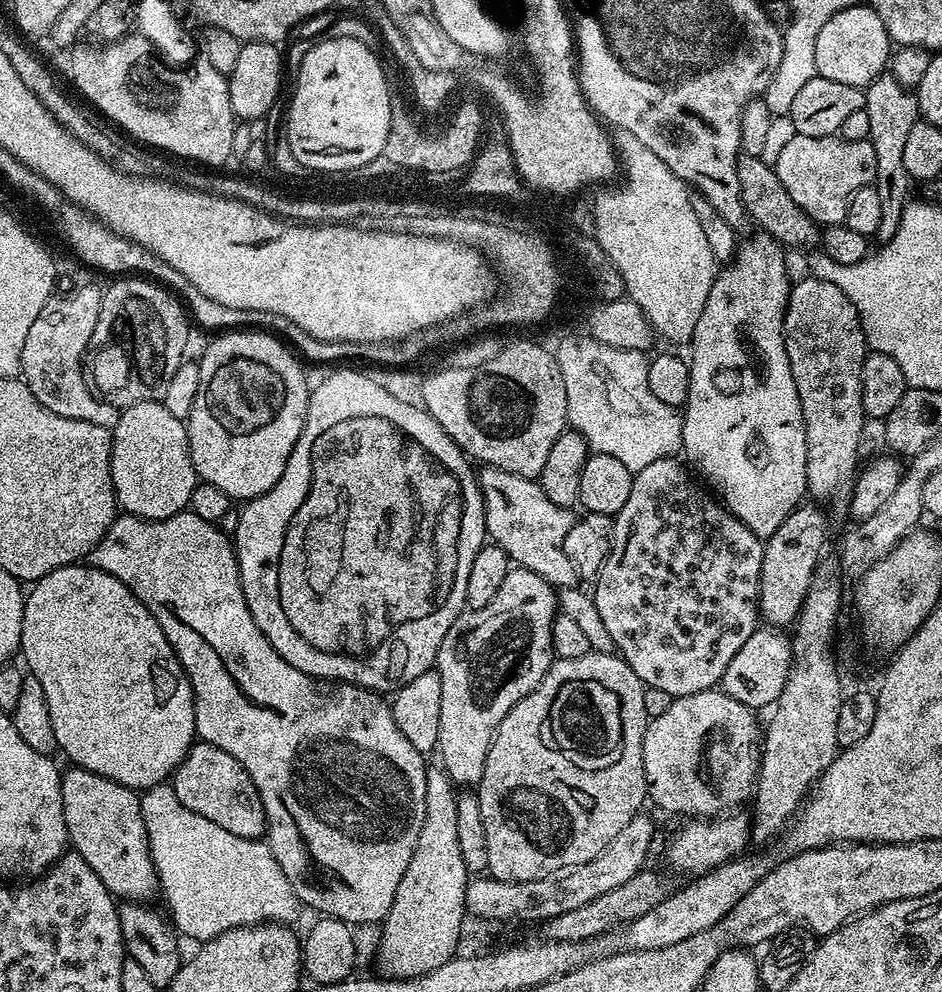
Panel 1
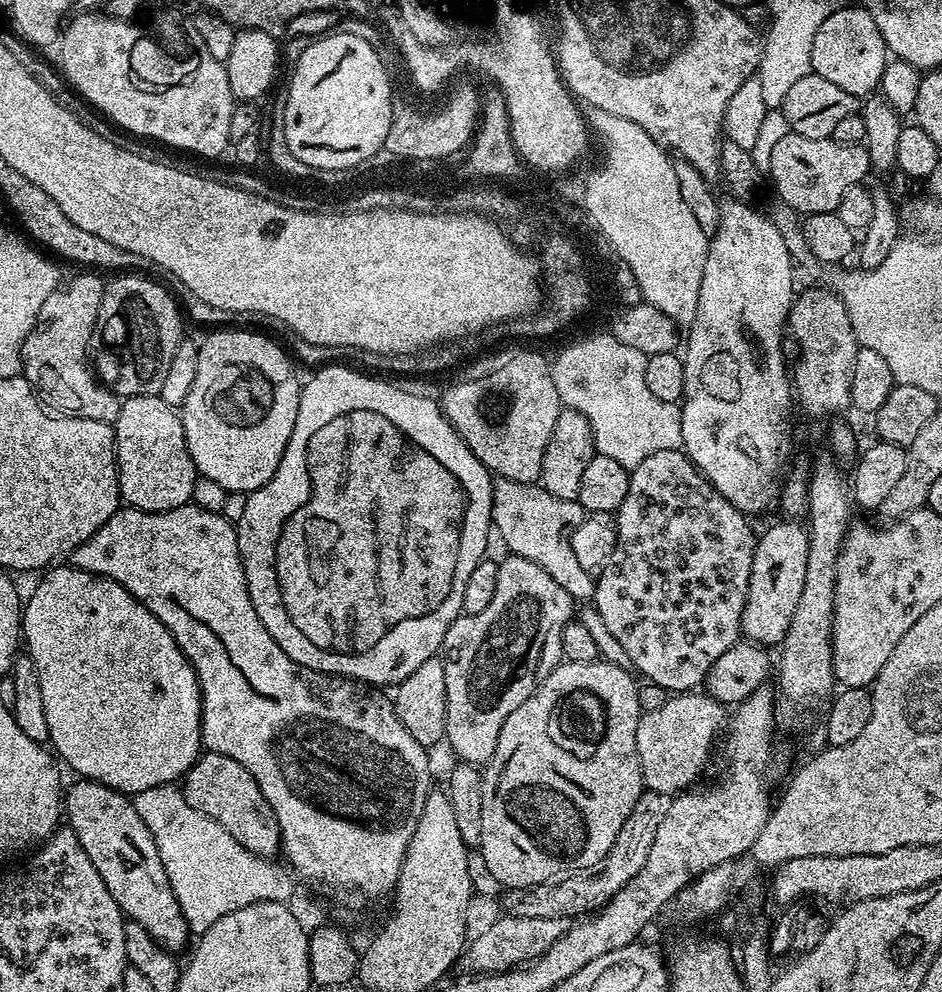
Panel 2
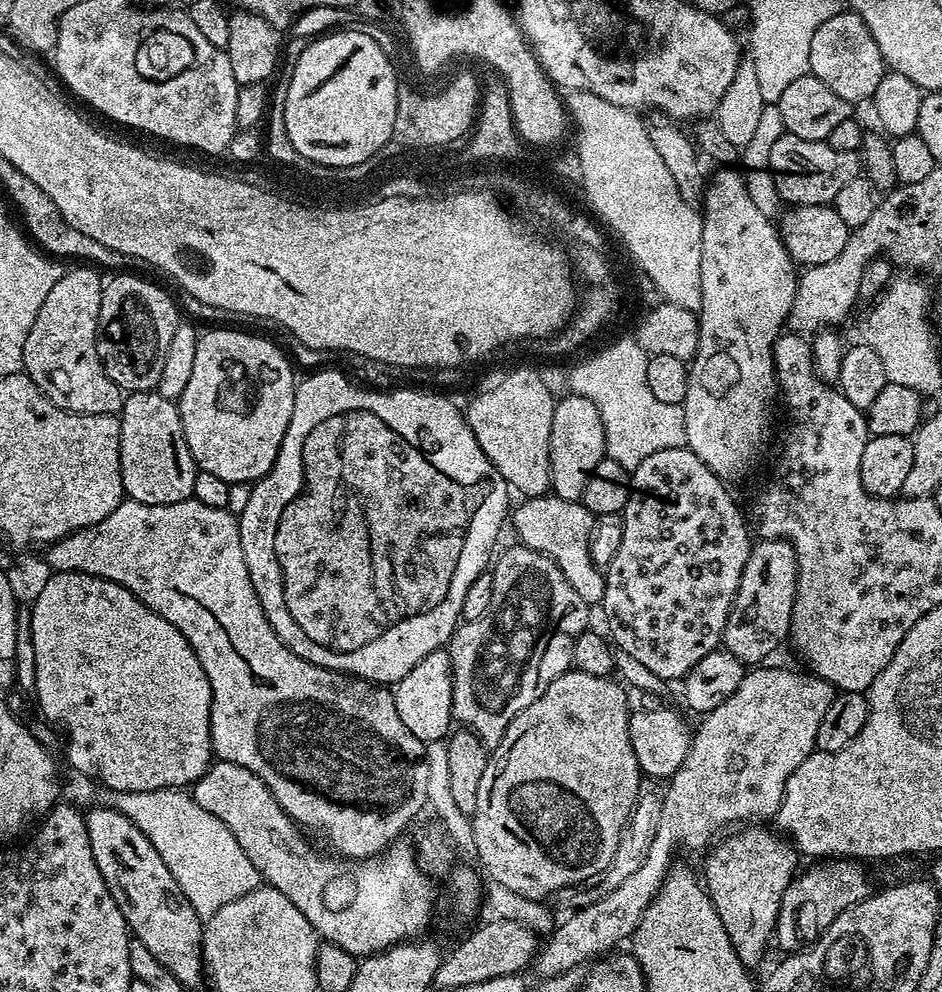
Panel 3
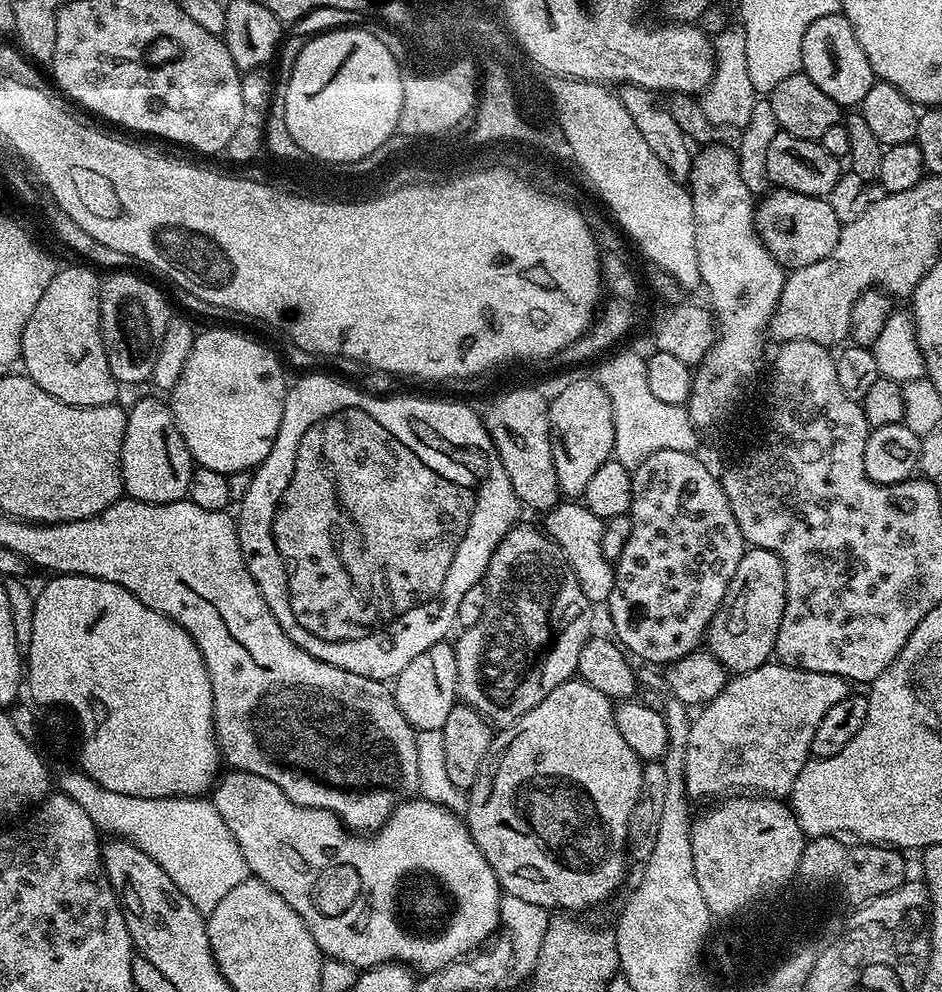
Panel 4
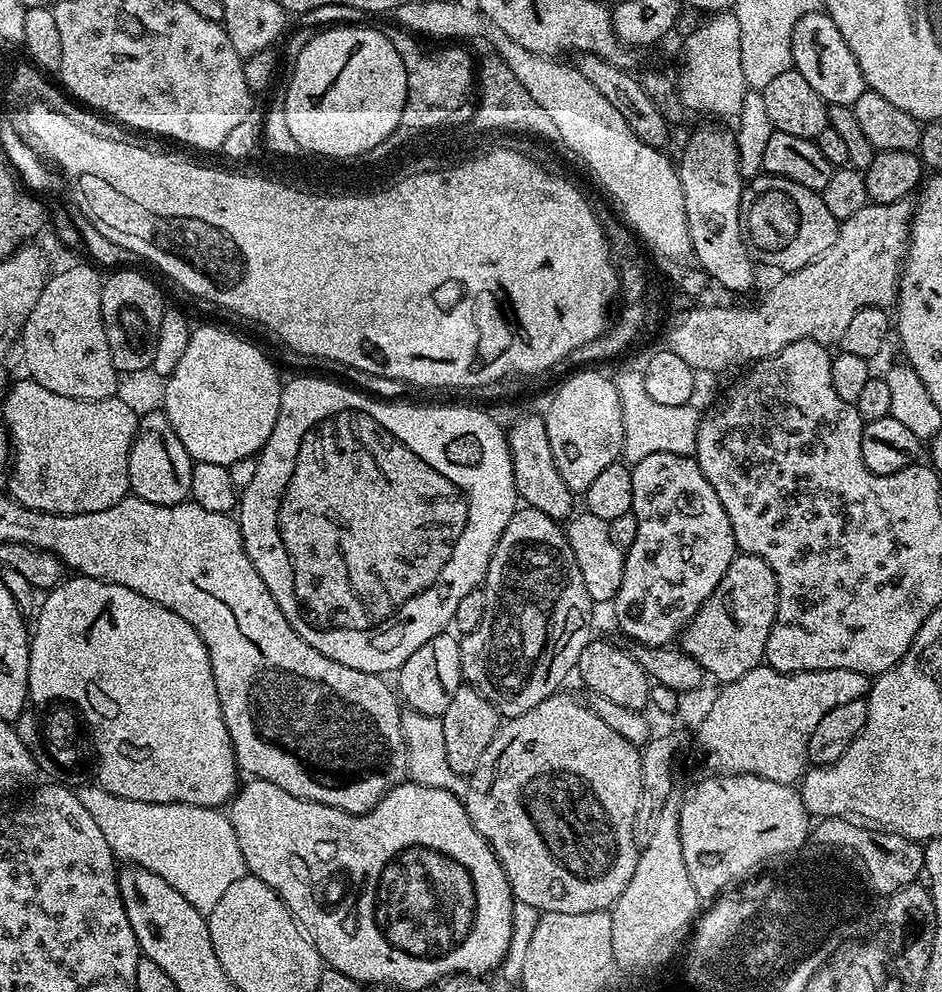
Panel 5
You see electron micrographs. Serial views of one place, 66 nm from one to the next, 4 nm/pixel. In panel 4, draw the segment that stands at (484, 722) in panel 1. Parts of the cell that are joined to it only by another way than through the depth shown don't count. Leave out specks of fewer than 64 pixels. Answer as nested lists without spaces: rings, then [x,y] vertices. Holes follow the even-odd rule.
[[[517,523],[504,536],[504,540],[494,550],[486,573],[488,605],[474,626],[463,629],[454,640],[456,661],[458,662],[458,682],[456,691],[459,699],[477,714],[483,716],[497,729],[507,728],[522,714],[526,714],[554,686],[573,679],[577,675],[578,654],[586,646],[588,637],[593,635],[592,612],[594,606],[582,594],[578,578],[569,566],[564,552],[556,545],[543,527]]]

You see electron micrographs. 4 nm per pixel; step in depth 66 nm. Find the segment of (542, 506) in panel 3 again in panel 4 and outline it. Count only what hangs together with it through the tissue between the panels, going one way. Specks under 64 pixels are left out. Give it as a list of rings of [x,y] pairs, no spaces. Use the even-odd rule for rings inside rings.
[[[561,502],[552,508],[544,517],[542,524],[556,545],[564,552],[568,564],[578,578],[578,586],[582,586],[582,594],[593,606],[603,605],[610,598],[614,579],[613,561],[602,554],[602,530],[604,521],[599,520],[580,502]]]

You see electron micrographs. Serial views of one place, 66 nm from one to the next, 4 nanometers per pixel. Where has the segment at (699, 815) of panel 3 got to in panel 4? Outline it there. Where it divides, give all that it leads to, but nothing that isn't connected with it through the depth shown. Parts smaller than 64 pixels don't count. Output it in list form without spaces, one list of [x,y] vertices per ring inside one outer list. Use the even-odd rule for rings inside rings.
[[[769,662],[758,666],[758,670],[733,675],[728,685],[692,717],[685,766],[685,784],[689,797],[693,801],[704,800],[707,796],[724,798],[741,790],[748,794],[763,794],[765,797],[787,797],[802,766],[812,756],[814,730],[818,730],[826,710],[838,706],[838,702],[842,702],[842,698],[849,694],[849,681],[843,680],[838,674],[787,668],[779,662]]]

